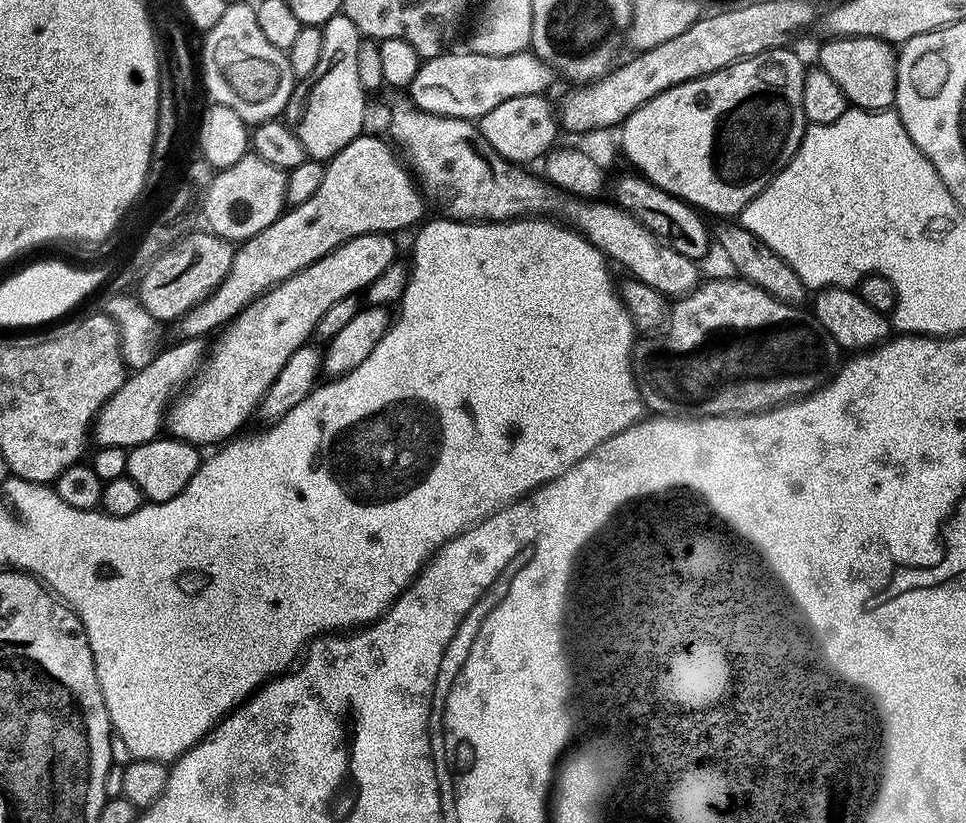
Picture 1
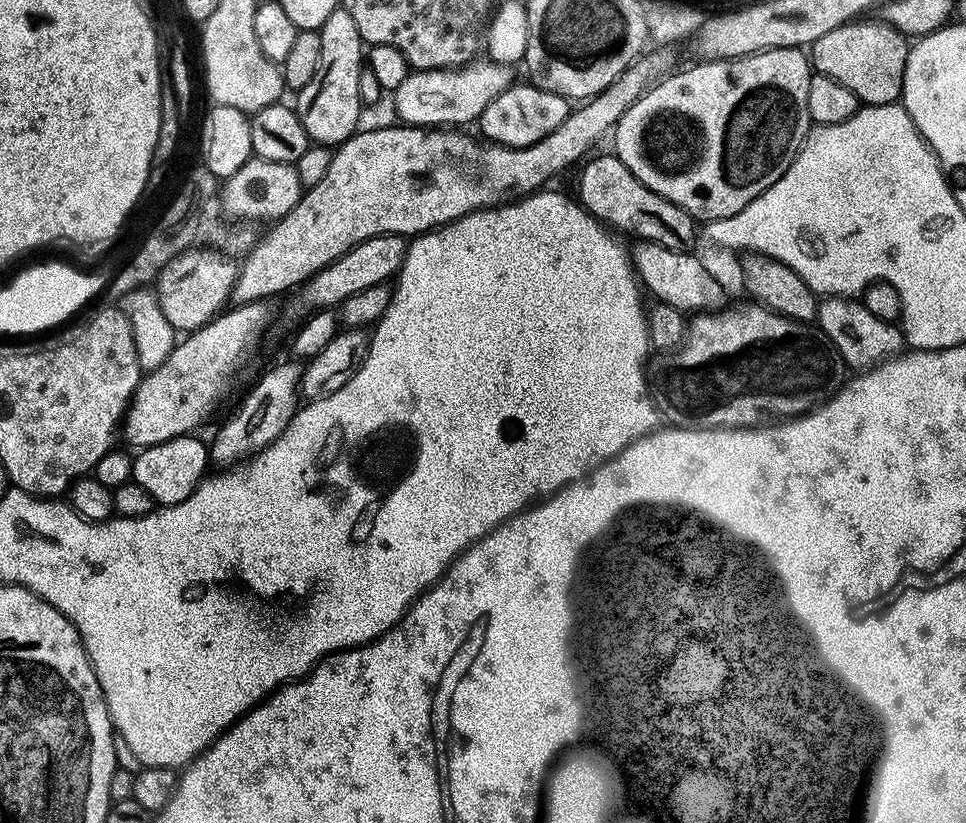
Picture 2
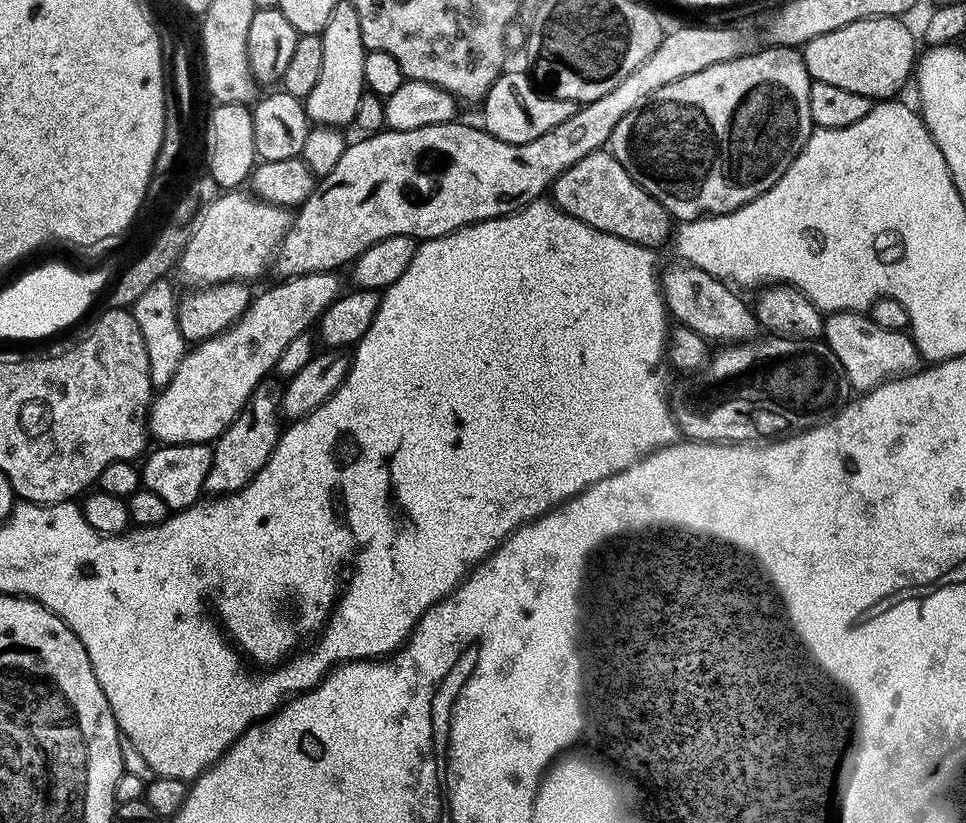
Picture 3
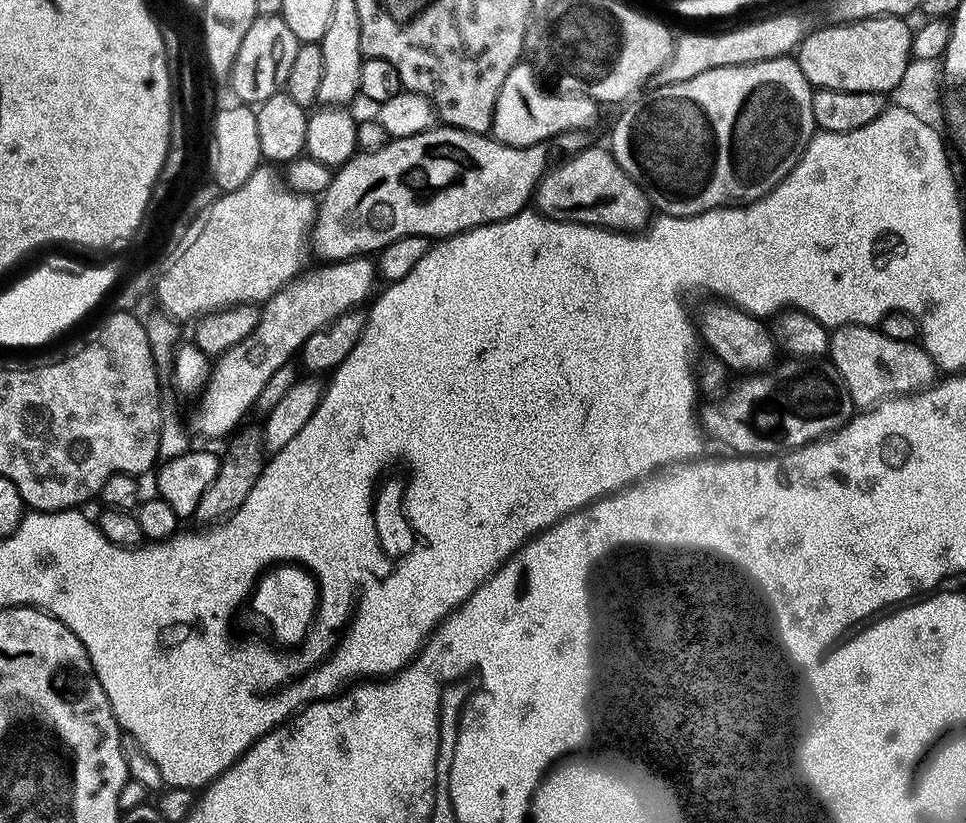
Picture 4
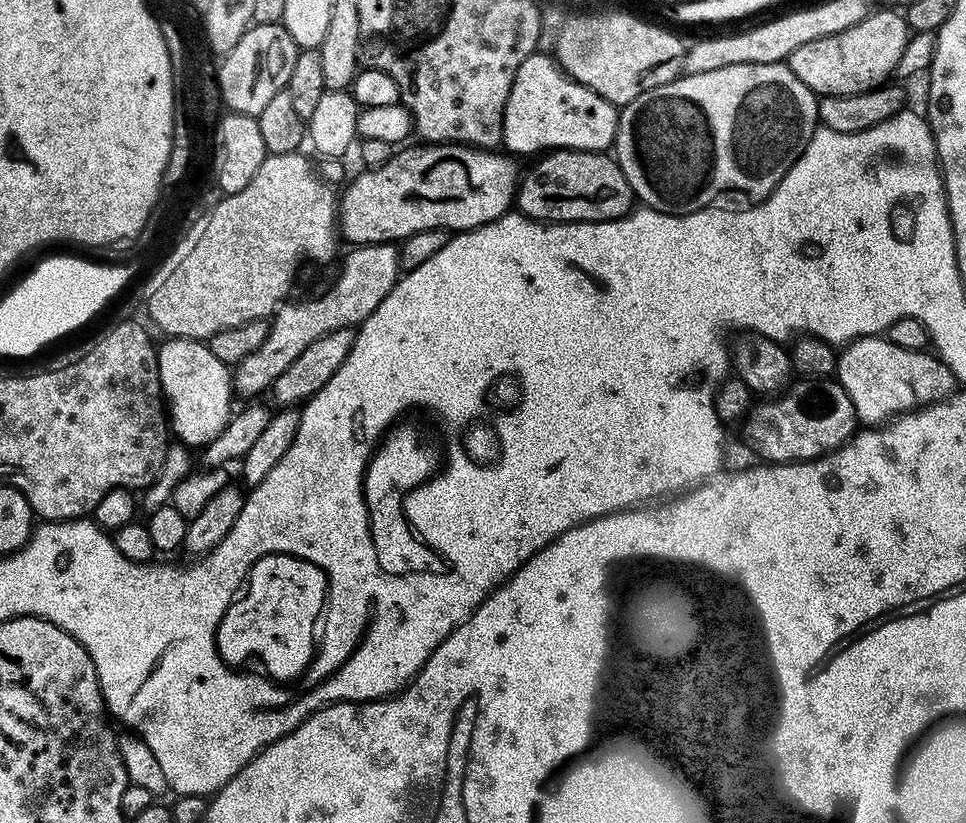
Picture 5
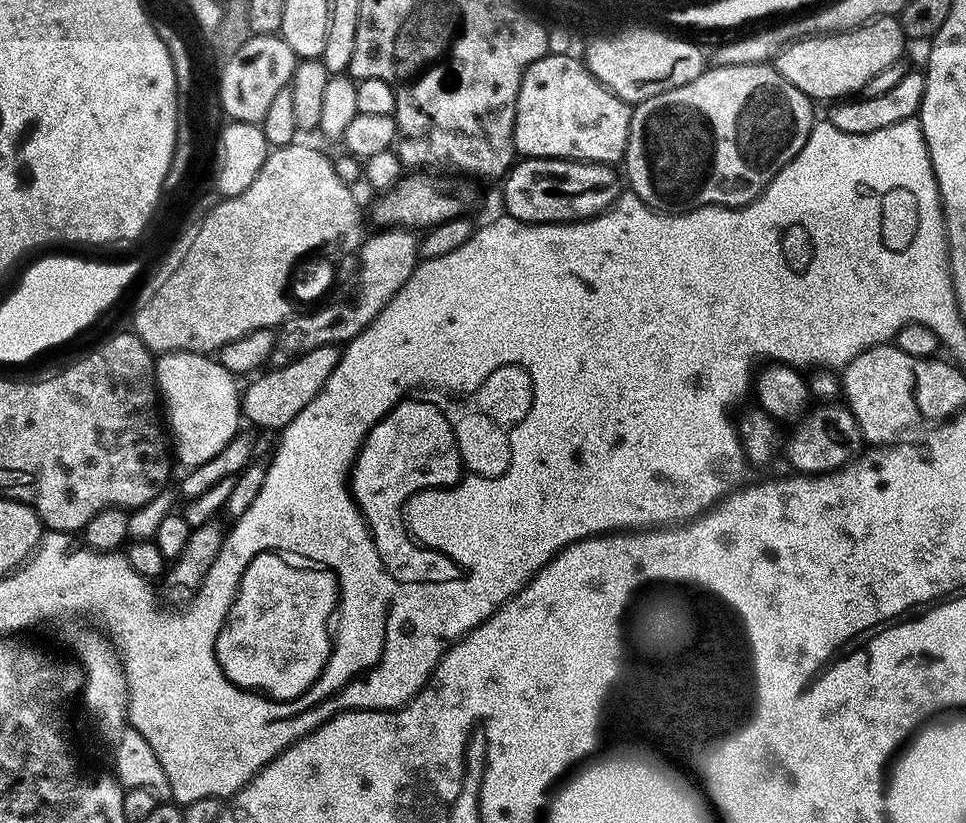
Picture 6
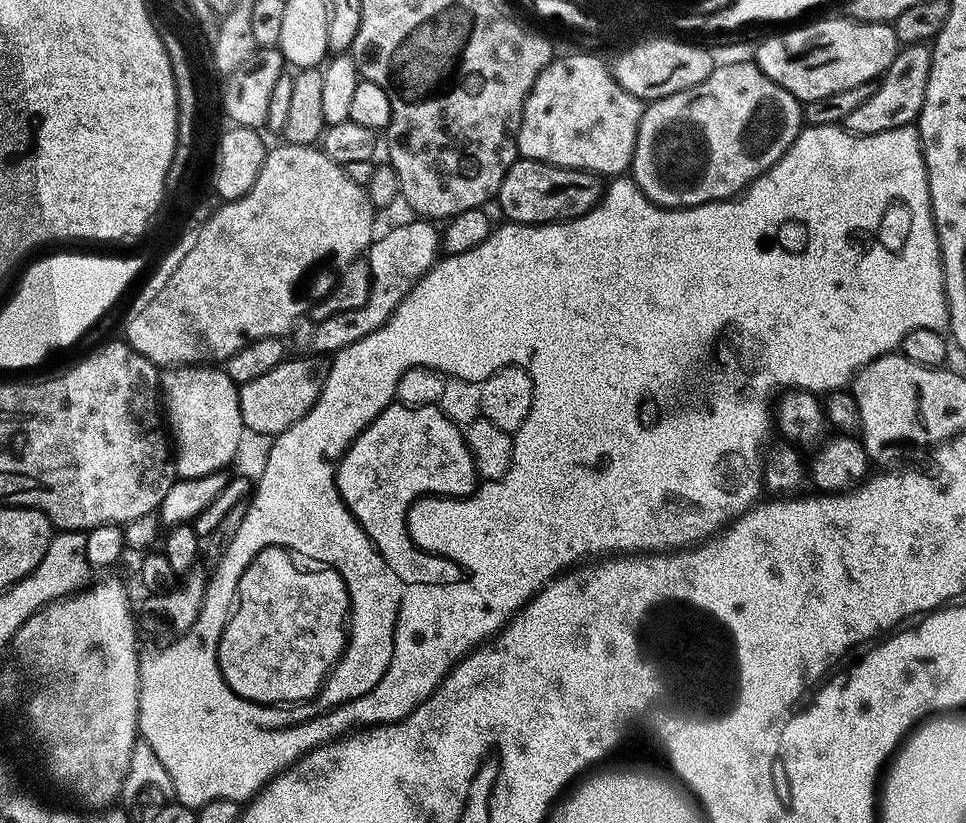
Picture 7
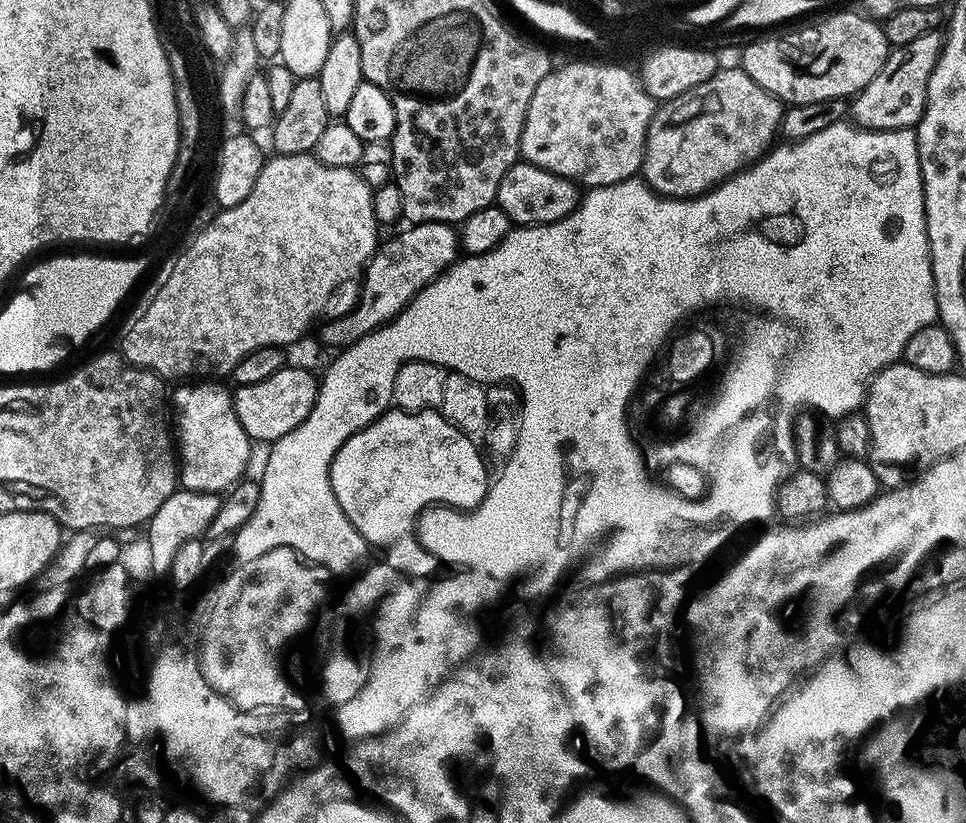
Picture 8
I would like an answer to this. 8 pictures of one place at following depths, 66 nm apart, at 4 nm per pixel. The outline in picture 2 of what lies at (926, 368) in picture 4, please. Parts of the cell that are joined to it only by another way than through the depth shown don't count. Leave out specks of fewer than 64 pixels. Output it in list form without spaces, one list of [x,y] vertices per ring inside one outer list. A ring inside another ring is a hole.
[[[830,296],[821,299],[814,320],[824,337],[843,358],[845,365],[849,369],[856,368],[852,370],[867,370],[897,355],[906,344],[906,337],[899,327],[875,317],[856,298]]]

